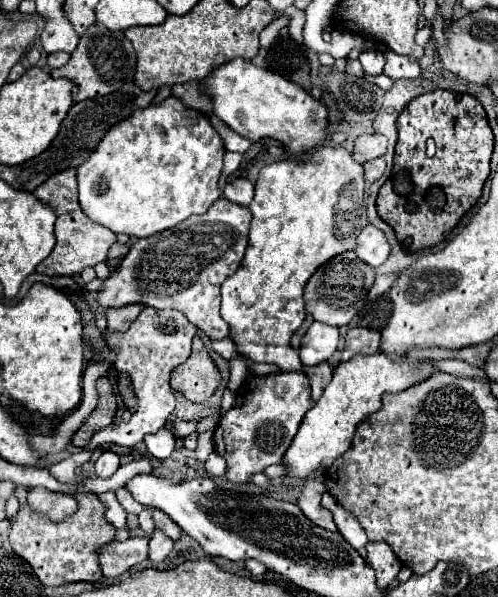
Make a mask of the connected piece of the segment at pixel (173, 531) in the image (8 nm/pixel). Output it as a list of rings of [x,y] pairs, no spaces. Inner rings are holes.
[[[153,510],[153,520],[155,520],[155,526],[157,526],[161,532],[165,532],[173,542],[177,542],[177,540],[183,536],[183,530],[181,530],[173,520],[169,520],[169,516]]]

